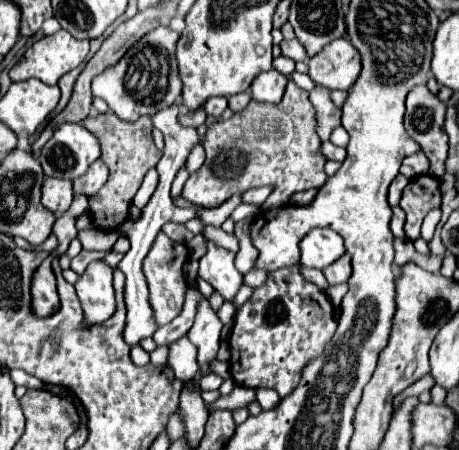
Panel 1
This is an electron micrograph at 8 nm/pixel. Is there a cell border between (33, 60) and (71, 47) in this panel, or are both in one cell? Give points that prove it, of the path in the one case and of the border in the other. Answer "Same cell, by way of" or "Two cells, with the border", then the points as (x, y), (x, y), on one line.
Same cell, by way of (34, 59)

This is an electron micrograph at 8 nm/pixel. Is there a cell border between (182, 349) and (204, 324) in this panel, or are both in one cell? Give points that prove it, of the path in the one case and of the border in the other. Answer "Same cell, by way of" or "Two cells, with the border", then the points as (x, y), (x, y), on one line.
Two cells, with the border (188, 337), (188, 339), (193, 344), (195, 344), (198, 350), (198, 361), (200, 366), (200, 370), (198, 373), (199, 376)

